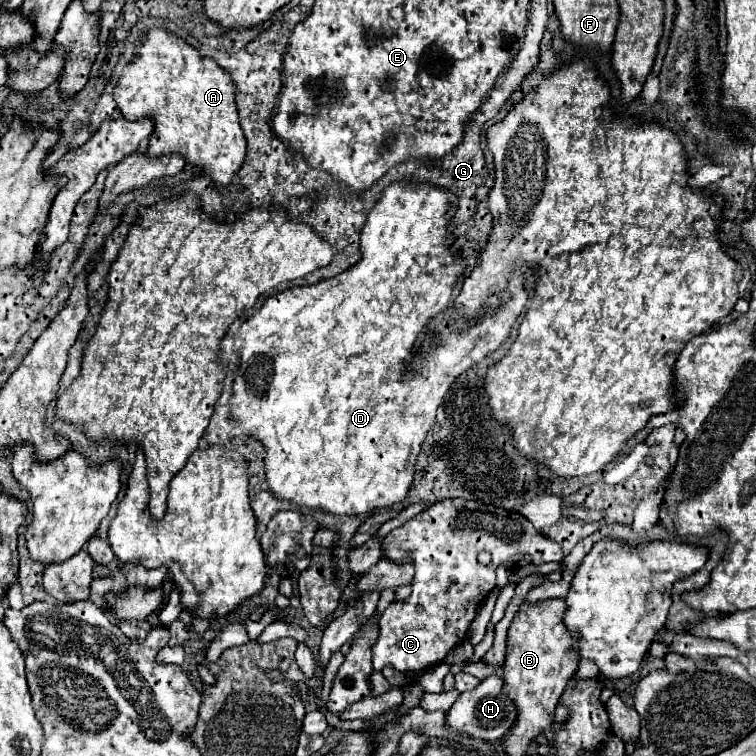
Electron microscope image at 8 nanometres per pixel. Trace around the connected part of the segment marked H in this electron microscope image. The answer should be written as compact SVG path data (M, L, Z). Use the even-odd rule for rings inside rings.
M492 675L484 681L480 681L480 685L472 691L460 693L460 697L456 699L456 703L452 705L450 711L446 711L446 725L458 729L460 733L466 733L474 739L484 739L484 741L494 741L504 737L510 727L516 721L516 705L512 703L512 699L502 691L502 677Z

